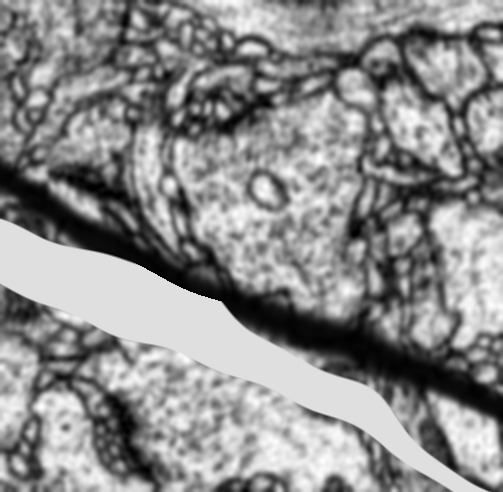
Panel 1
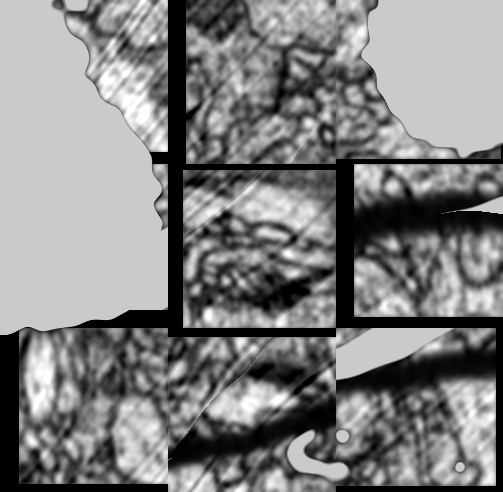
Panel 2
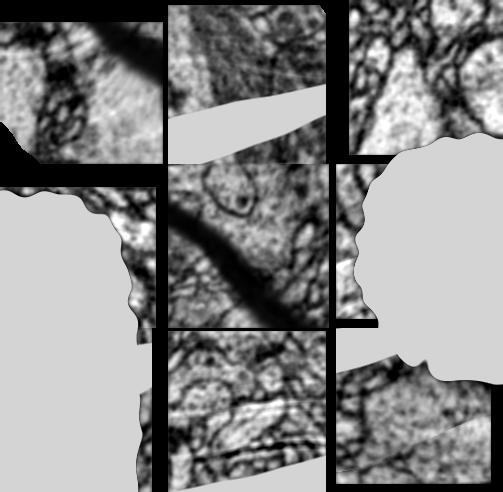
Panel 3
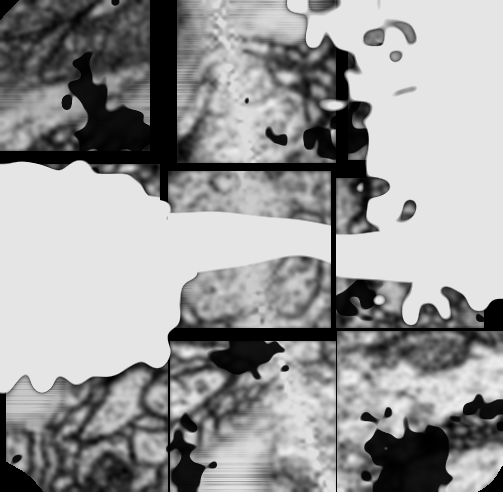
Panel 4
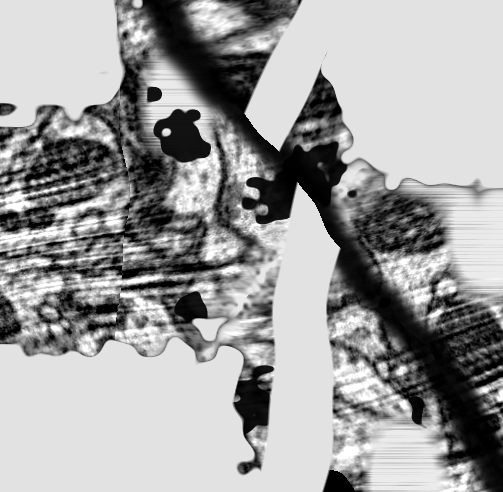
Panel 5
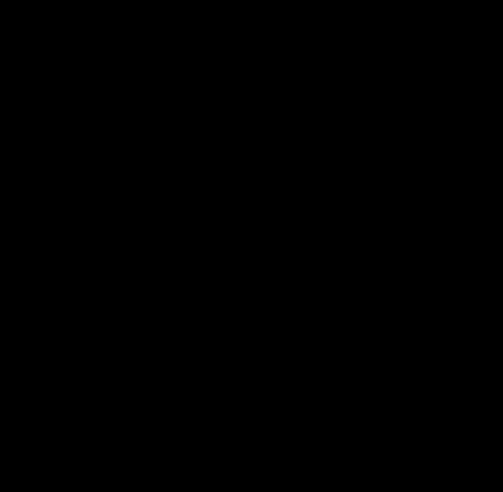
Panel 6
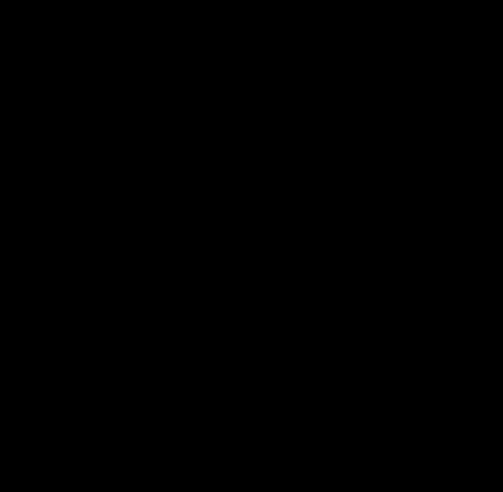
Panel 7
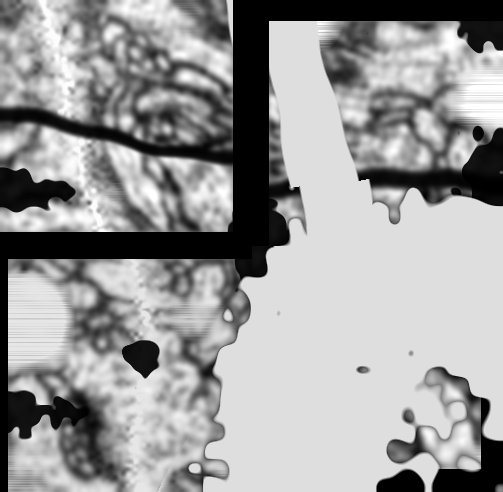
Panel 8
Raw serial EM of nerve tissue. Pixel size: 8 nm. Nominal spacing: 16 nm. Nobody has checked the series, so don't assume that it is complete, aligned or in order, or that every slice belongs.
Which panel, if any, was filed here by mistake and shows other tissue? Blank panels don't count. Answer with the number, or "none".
5

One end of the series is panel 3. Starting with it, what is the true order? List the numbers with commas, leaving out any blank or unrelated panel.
3, 4, 2, 1, 8

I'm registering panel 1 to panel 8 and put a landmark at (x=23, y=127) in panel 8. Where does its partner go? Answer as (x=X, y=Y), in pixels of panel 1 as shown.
(x=49, y=122)

